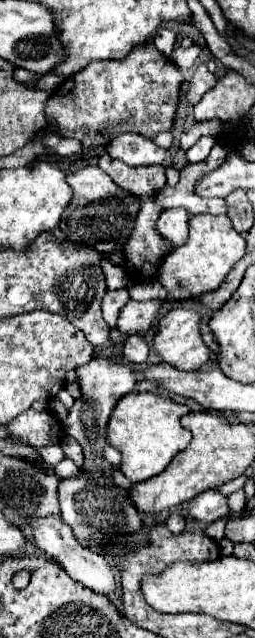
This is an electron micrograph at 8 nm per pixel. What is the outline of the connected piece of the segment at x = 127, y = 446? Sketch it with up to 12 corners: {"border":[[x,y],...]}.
{"border":[[131,391],[107,421],[107,443],[133,483],[187,447],[187,405]]}

